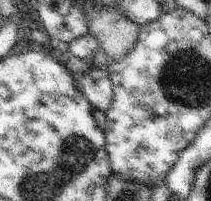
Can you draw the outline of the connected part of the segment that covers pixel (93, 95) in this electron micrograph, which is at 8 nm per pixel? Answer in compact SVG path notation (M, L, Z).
M91 68L80 80L83 91L98 109L105 113L112 109L116 99L116 87L109 69Z

